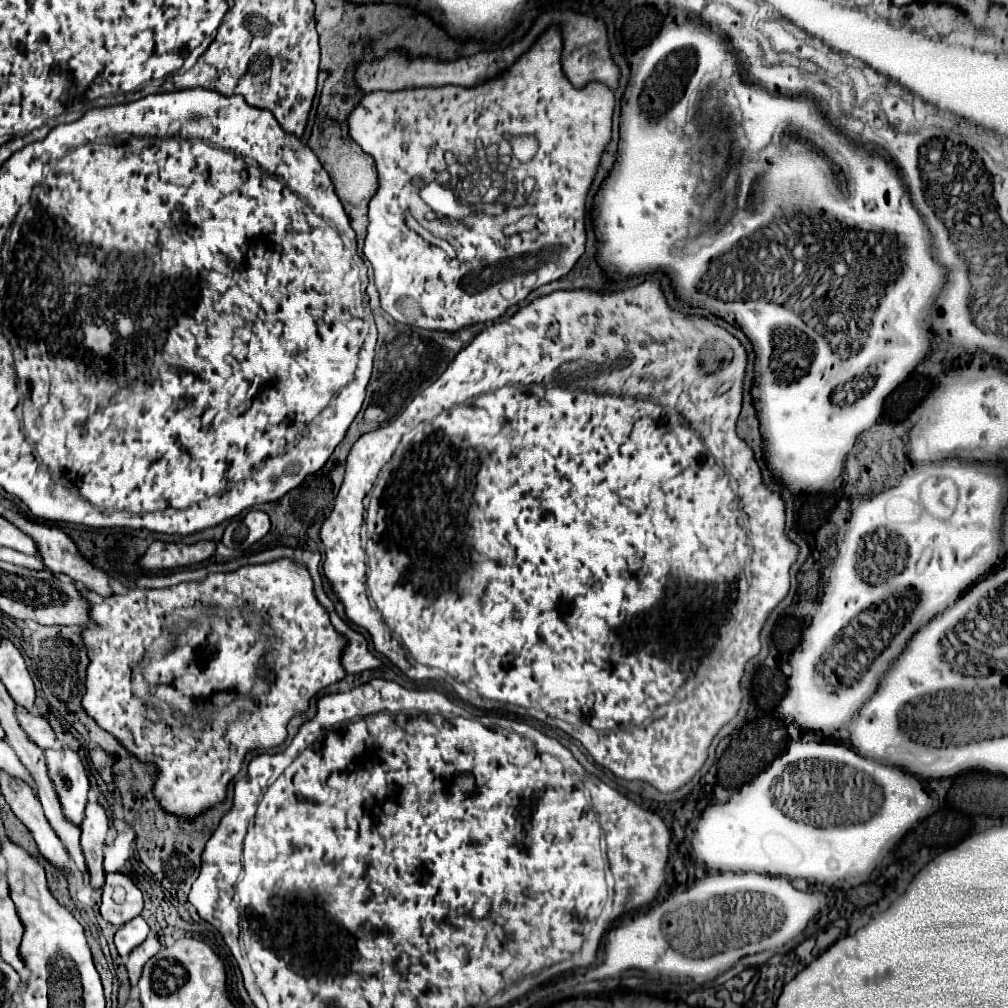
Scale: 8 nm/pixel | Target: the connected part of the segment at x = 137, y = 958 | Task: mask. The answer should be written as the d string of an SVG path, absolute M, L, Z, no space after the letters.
M149 935L137 949L133 949L133 953L129 955L129 959L127 959L127 963L125 963L127 973L129 973L131 987L137 985L137 981L139 981L139 977L141 977L143 965L145 965L153 955L157 955L159 947L161 947L161 945L159 945L157 937L155 937L155 935Z

